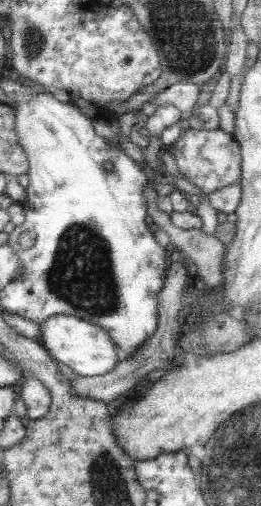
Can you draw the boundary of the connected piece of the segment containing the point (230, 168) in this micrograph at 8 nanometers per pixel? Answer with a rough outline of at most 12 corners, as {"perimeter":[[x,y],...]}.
{"perimeter":[[189,128],[175,140],[178,173],[208,196],[239,183],[231,134]]}

